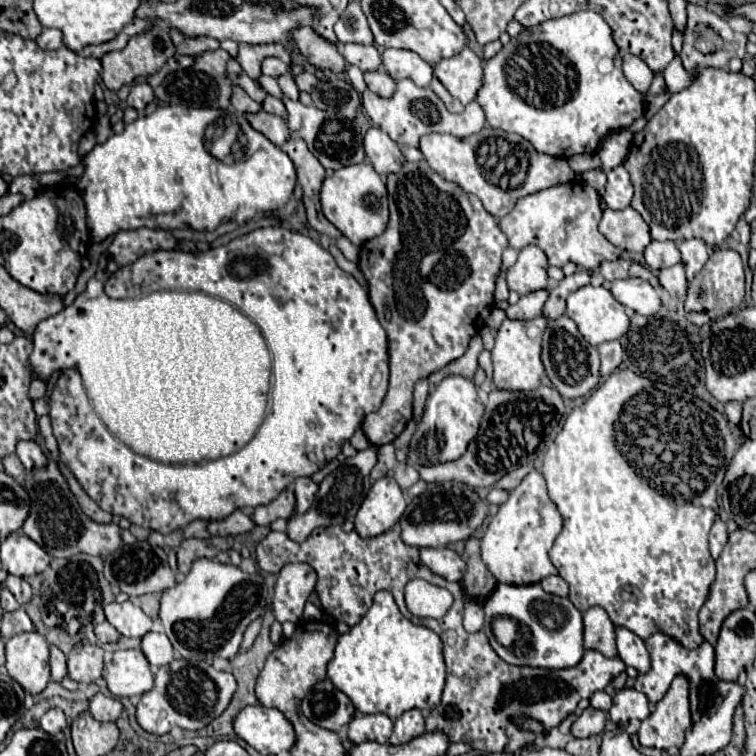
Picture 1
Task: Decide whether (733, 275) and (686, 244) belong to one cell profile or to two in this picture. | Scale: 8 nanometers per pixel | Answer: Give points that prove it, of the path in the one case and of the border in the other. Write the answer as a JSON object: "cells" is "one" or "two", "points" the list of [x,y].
{"cells":"two","points":[[690,282],[705,266],[713,248]]}

